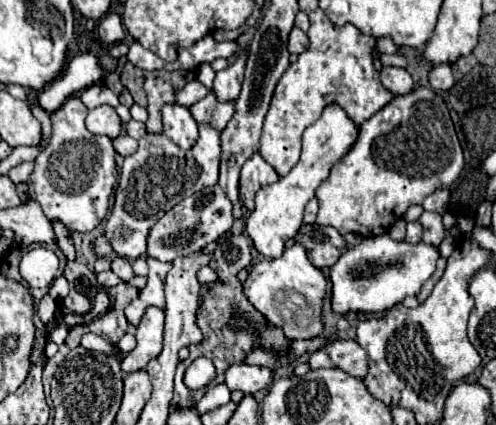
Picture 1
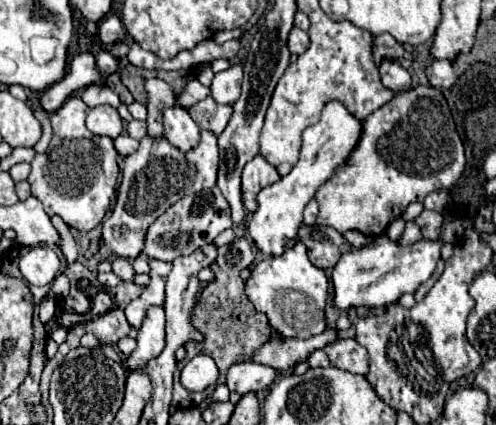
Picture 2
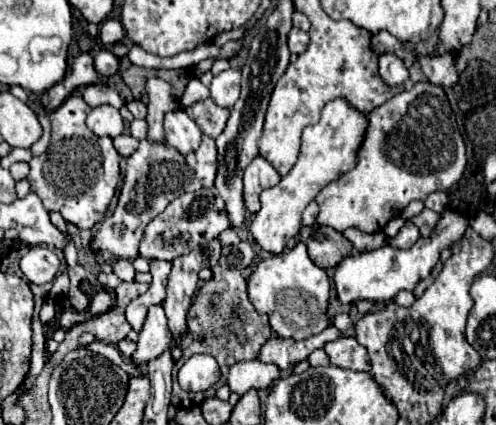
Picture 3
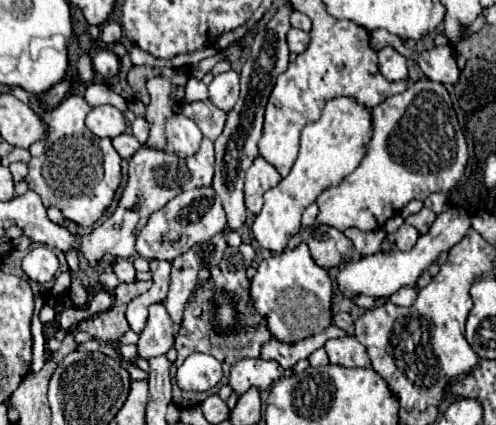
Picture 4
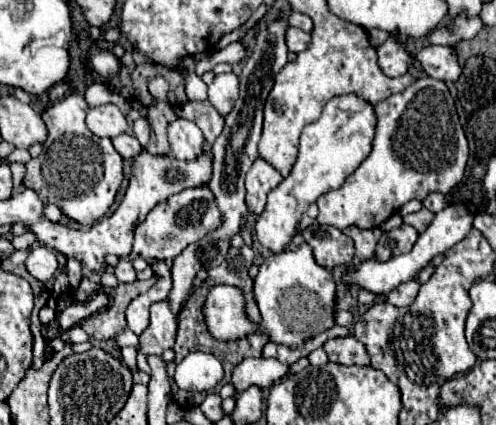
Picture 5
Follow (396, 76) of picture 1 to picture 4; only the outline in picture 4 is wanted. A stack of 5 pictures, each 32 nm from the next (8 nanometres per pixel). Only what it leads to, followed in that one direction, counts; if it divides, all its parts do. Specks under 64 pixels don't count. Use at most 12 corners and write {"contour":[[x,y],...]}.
{"contour":[[392,48],[378,52],[380,72],[390,82],[408,78],[406,58]]}

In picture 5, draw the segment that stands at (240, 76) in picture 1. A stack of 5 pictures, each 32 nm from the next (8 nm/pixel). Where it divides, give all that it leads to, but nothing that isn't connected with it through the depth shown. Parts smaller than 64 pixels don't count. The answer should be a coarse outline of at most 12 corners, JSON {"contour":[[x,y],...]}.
{"contour":[[216,76],[208,86],[212,106],[222,116],[238,100],[238,76]]}

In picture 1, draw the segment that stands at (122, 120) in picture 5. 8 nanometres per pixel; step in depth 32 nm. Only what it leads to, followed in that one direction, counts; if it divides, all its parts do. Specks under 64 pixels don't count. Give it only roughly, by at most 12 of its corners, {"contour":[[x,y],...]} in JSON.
{"contour":[[112,106],[88,112],[86,128],[92,134],[118,138],[122,122]]}

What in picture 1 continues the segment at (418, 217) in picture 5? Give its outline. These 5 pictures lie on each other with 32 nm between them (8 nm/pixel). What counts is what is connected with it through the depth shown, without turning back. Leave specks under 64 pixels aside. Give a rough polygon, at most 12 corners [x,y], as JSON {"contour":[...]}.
{"contour":[[424,212],[424,244],[440,246],[446,230],[442,216]]}

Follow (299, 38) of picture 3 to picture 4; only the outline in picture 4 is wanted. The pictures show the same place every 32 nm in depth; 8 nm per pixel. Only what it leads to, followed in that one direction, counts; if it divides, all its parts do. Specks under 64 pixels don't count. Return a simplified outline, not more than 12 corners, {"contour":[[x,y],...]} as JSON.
{"contour":[[298,28],[288,32],[288,48],[304,52],[310,36]]}

